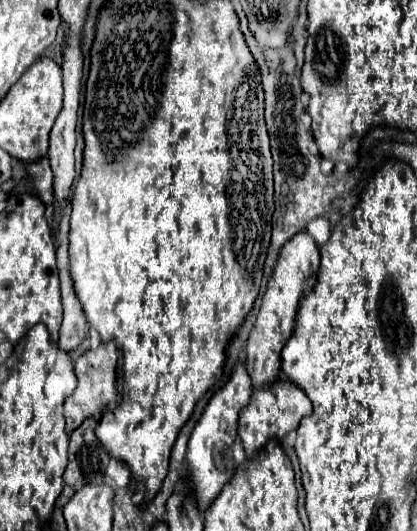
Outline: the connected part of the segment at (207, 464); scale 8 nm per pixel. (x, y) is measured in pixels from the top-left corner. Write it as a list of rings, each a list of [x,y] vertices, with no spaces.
[[[240,359],[236,361],[230,379],[210,397],[200,421],[196,423],[190,441],[188,441],[188,451],[186,451],[186,469],[190,481],[194,481],[194,495],[198,497],[198,507],[204,511],[210,501],[222,491],[222,485],[230,481],[230,477],[236,471],[236,465],[240,461],[246,461],[246,453],[242,447],[242,441],[236,433],[236,423],[238,423],[238,413],[240,407],[248,405],[252,393],[252,379],[246,371],[246,363]]]

